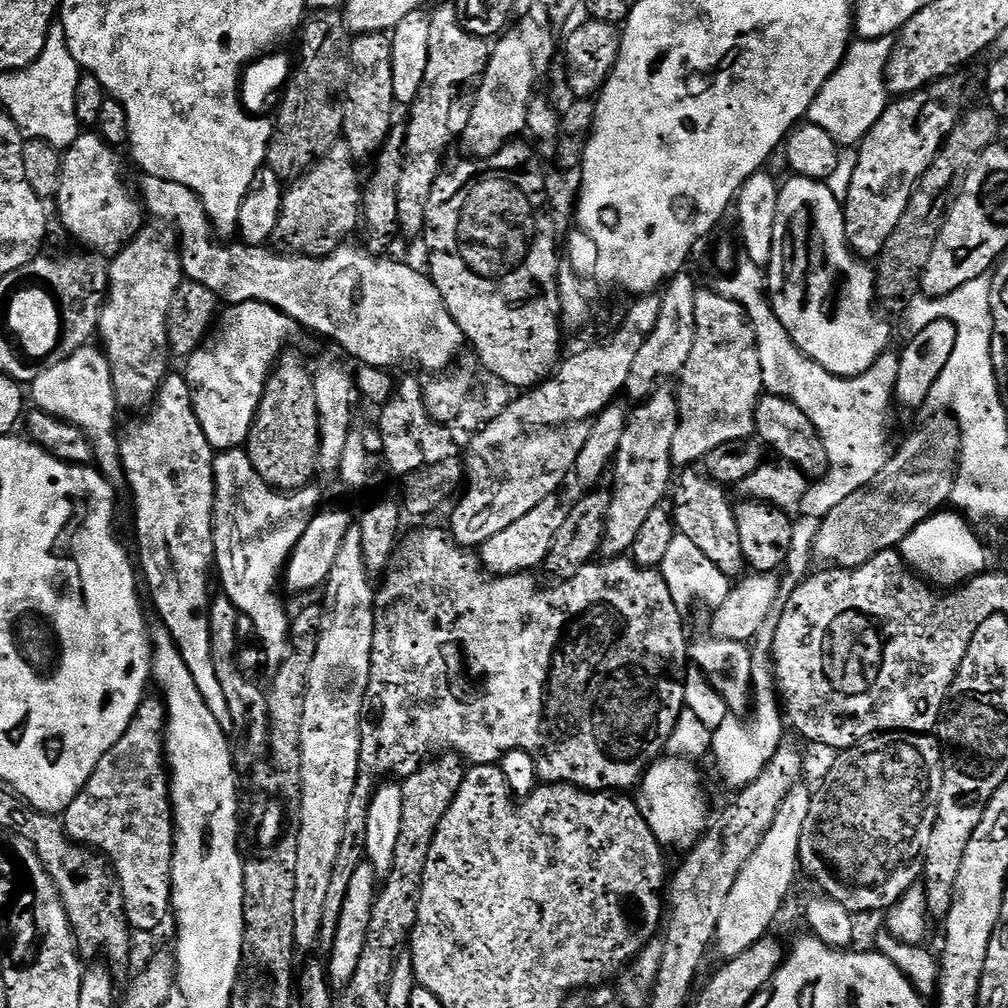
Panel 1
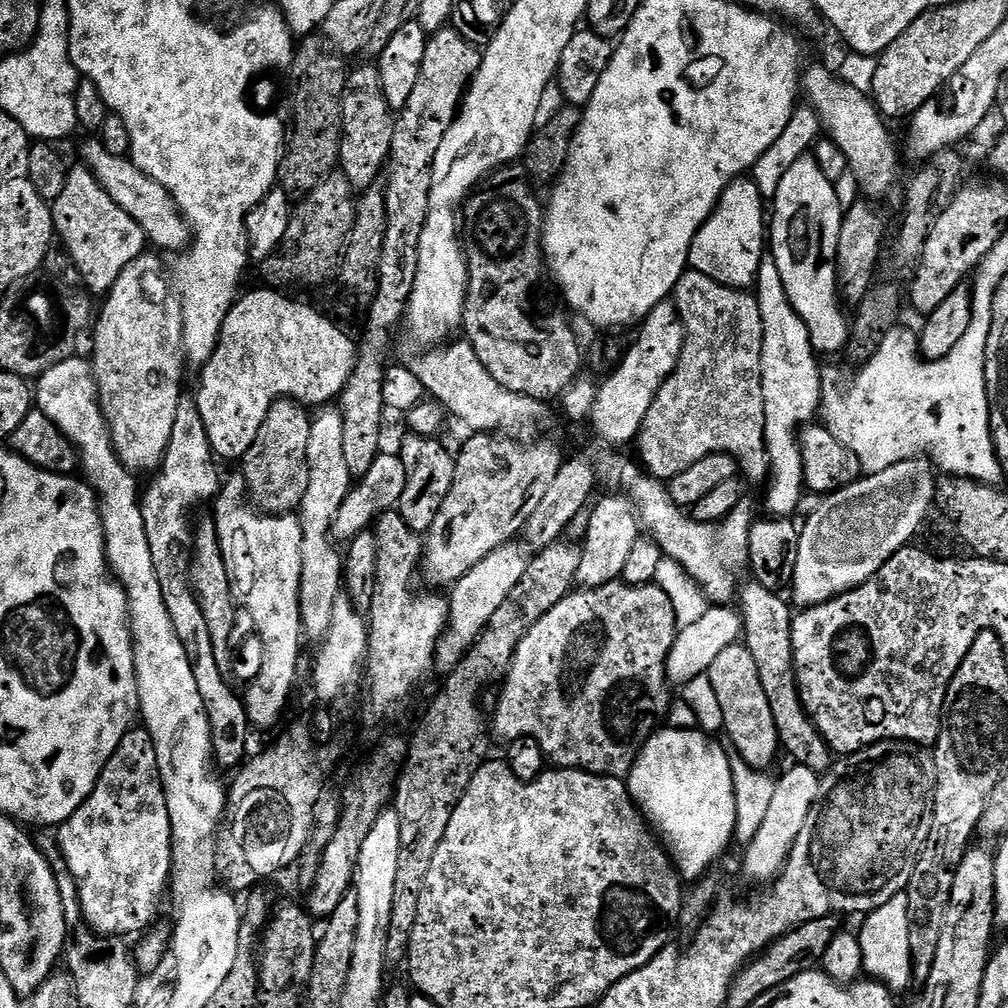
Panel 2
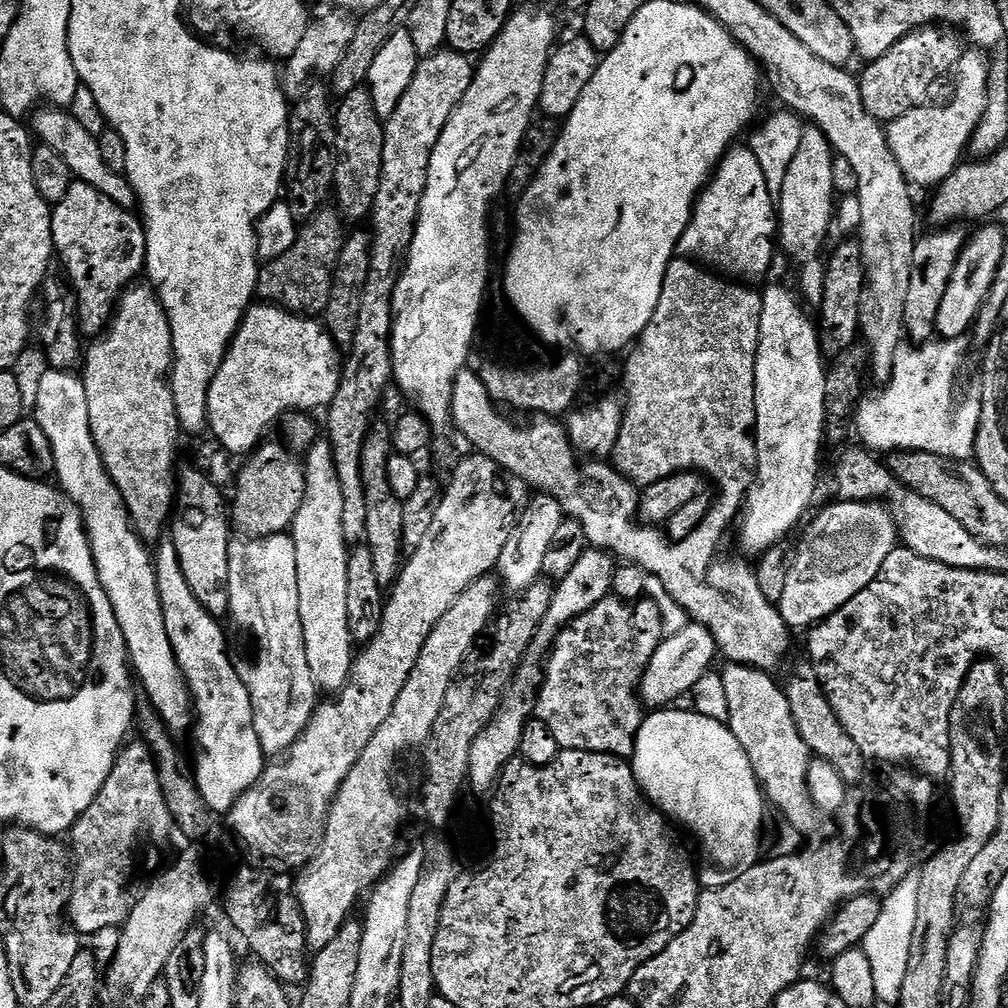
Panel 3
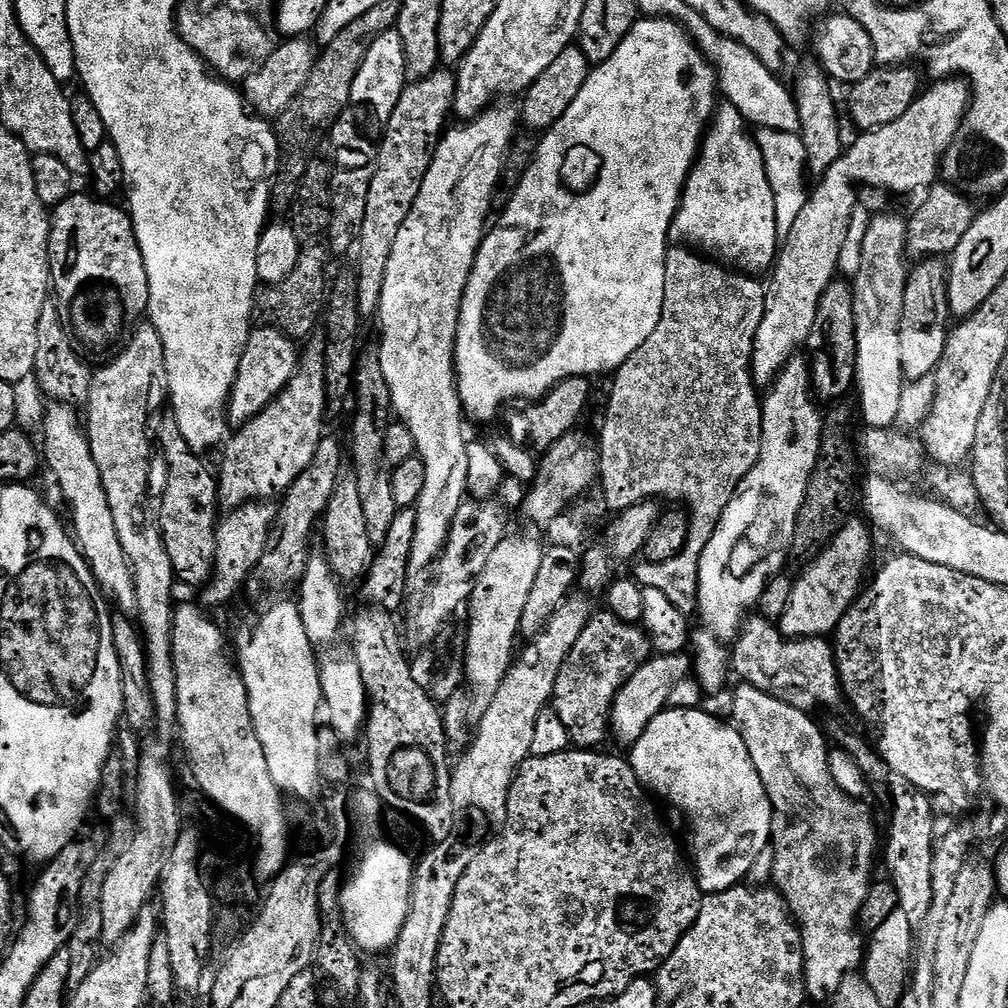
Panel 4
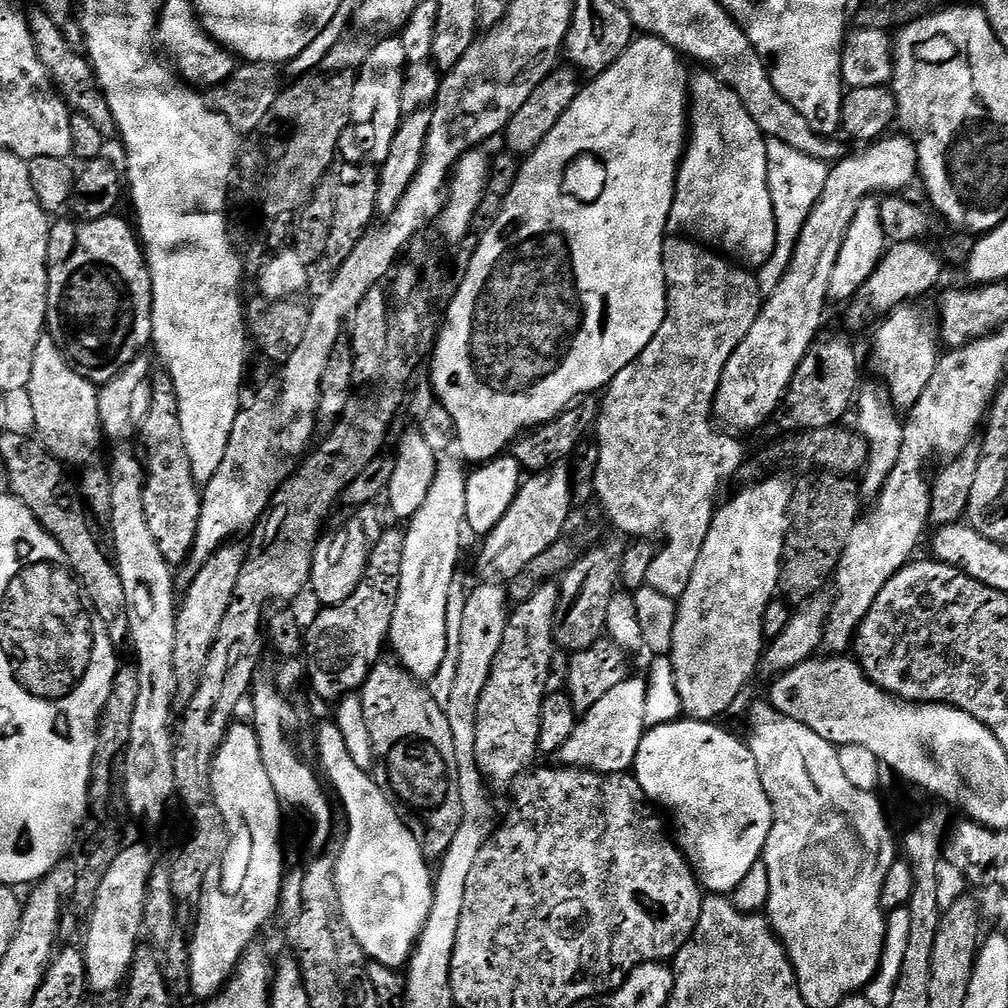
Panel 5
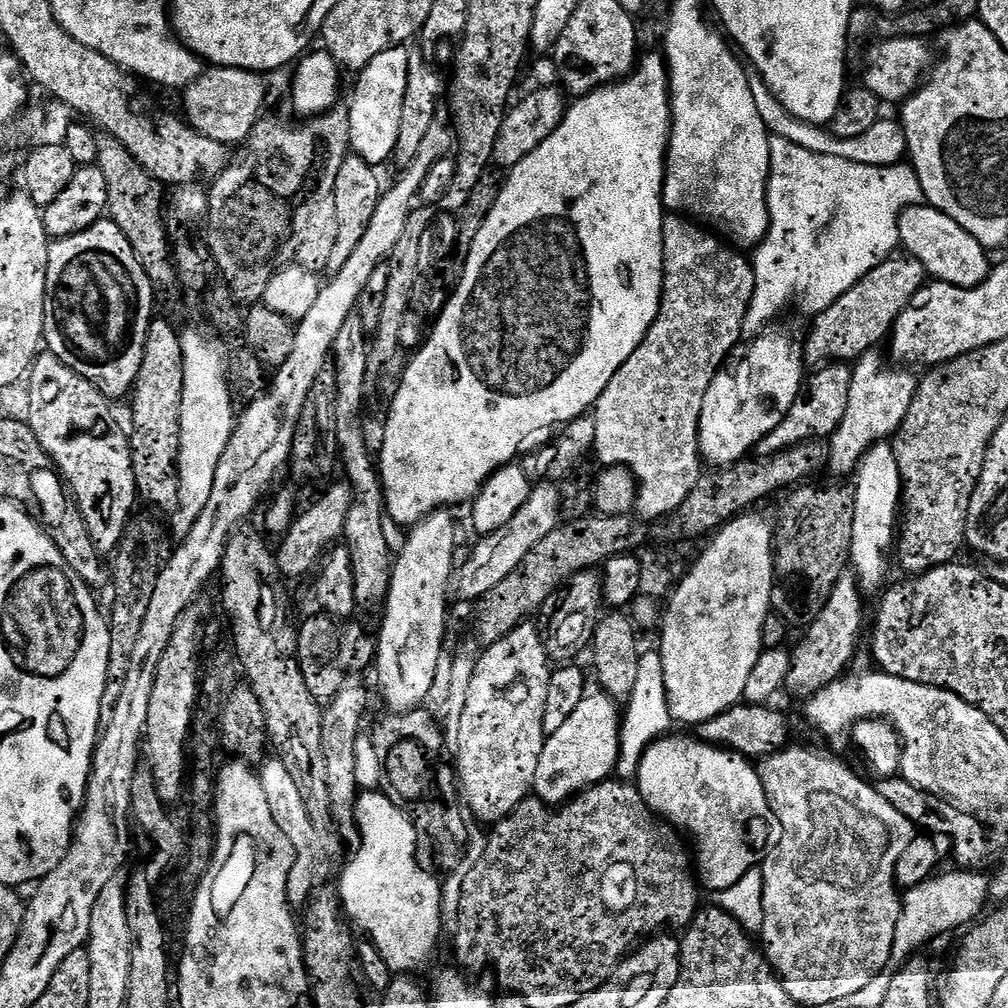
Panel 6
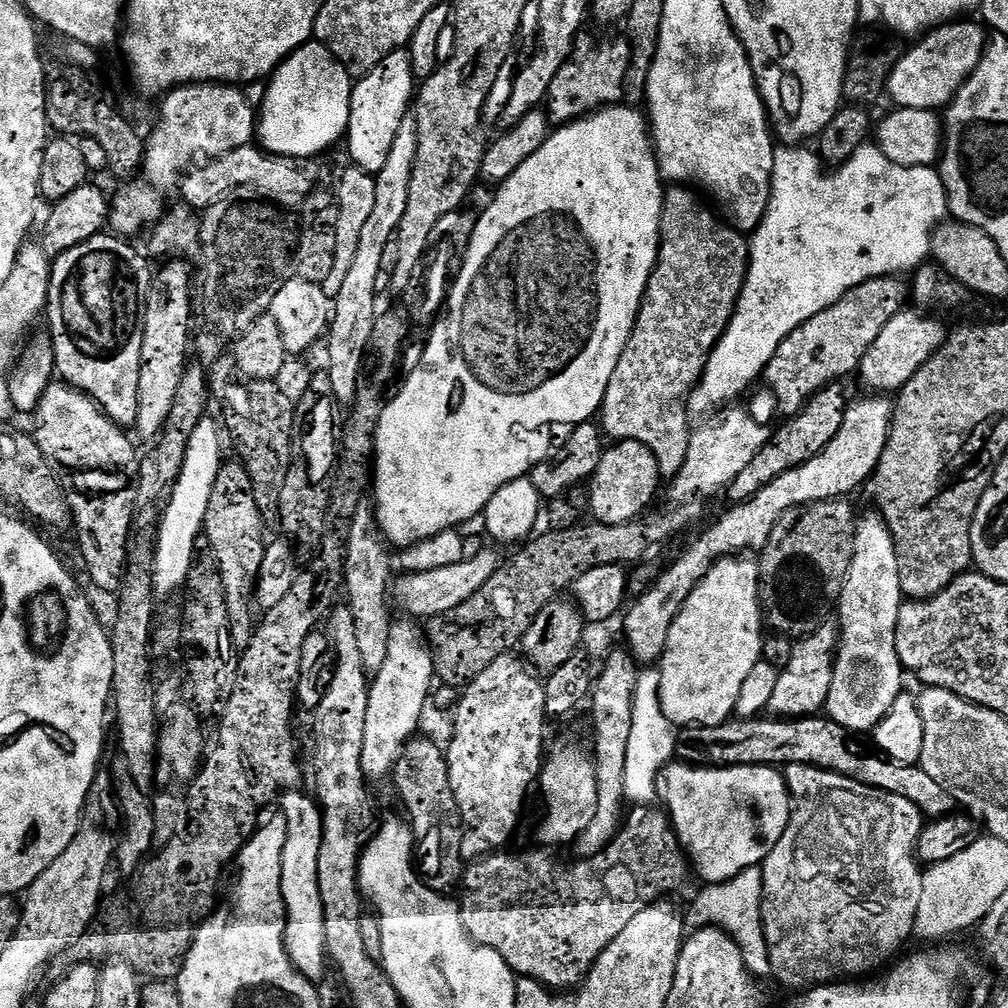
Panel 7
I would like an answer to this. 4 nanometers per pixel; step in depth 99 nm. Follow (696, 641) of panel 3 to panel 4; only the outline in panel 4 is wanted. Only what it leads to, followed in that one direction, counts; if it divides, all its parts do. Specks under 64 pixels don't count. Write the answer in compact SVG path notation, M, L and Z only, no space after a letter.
M677 654L674 656L653 655L648 661L633 674L618 690L616 701L612 703L612 715L610 717L610 736L620 744L631 746L642 738L646 726L658 713L669 707L668 698L672 688L680 680L685 679L690 672L690 660L687 655Z

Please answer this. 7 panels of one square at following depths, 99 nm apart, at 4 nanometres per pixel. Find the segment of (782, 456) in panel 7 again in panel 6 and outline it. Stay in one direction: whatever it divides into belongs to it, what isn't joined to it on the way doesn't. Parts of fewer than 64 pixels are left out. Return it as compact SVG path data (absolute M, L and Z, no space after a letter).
M829 362L817 368L805 379L800 394L790 406L790 410L778 422L778 426L758 446L754 452L757 457L777 456L787 448L805 444L807 440L831 438L838 430L842 418L846 418L846 402L850 402L850 378L852 368L844 362Z

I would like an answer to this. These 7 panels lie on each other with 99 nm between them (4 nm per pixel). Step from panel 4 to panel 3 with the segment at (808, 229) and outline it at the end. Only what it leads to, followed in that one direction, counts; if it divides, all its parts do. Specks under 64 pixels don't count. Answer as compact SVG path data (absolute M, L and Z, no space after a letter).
M968 51L956 63L956 85L952 88L952 101L945 108L921 106L887 125L888 145L909 185L921 184L931 189L942 183L962 163L960 155L971 145L974 130L982 122L982 114L986 114L990 60L983 51Z

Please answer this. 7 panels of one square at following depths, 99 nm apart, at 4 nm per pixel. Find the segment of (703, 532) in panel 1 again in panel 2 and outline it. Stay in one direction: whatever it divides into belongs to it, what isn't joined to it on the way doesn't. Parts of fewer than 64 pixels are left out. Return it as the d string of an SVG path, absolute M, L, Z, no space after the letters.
M749 579L747 583L741 583L738 588L742 643L754 657L754 666L758 666L758 678L762 678L762 690L766 690L766 699L770 701L770 714L774 714L780 747L793 756L797 765L819 774L827 773L834 763L834 753L804 709L796 685L796 664L792 661L793 609L783 595L766 590L757 580Z

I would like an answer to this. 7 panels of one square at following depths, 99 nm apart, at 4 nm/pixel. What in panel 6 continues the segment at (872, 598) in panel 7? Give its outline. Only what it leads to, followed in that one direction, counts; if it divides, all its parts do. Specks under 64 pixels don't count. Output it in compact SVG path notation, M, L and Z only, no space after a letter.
M891 443L876 444L865 454L855 473L854 487L856 497L850 564L853 569L856 567L854 575L861 589L868 594L879 593L885 587L884 579L888 576L888 551L891 548L893 551L898 536L898 513L902 508L900 471L896 449Z

